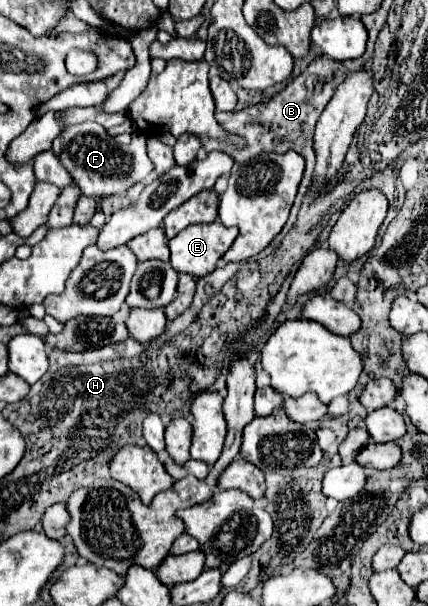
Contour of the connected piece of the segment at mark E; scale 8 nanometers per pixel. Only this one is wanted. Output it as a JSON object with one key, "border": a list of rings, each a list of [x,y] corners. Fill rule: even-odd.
{"border":[[[218,221],[190,225],[168,241],[170,263],[176,271],[204,277],[216,269],[218,259],[230,249],[236,235],[236,227],[224,227]]]}

